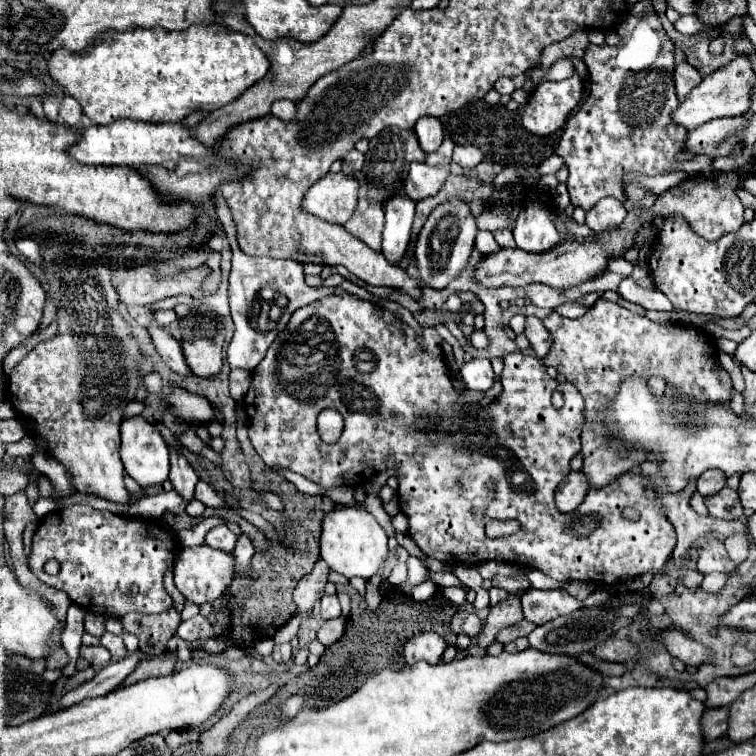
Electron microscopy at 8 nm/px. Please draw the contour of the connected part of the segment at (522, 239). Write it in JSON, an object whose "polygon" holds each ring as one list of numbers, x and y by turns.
{"polygon":[[537,204,523,206,517,218,513,236,515,236,517,248,535,252,535,254,553,250,555,246,559,246,559,242,563,242,561,234,557,232,555,224,549,218,549,212]]}

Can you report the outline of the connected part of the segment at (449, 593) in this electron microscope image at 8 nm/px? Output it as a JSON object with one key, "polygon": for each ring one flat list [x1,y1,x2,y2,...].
{"polygon":[[459,586,457,588,443,588,443,594,445,594,445,598,449,598,457,606,461,606,465,602,465,590]]}

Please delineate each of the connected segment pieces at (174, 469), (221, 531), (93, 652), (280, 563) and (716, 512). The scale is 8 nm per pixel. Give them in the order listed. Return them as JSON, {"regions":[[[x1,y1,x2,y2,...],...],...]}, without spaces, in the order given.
{"regions":[[[175,448,169,450,169,460,171,460,171,474,169,480,173,484,173,488,187,500,193,498,193,490,195,490,195,482,199,482,195,470,191,468,191,464,187,462,187,458,177,452]],[[225,524,209,530,205,536,205,544,219,548,219,550,225,550,225,552,231,552,235,548,235,542,237,542,237,536]],[[81,646,81,658,85,658,89,664,92,666,96,666,97,664,101,664,101,666,105,666,109,660,111,660,111,656,109,656,109,652,103,646]],[[245,422,237,424,237,438,245,454,245,462,249,464,251,470,251,488,255,492,275,492,285,502,285,508,281,512,281,518,285,520,283,528,279,530,279,536,283,536,283,540,267,538,269,548,263,552,255,552,251,558,251,578,235,578,229,590,225,592,227,596,221,604,221,610,217,612,217,620,225,612,231,616,227,638,235,646,251,648,259,640,273,638,275,632,295,614,295,602,291,602,291,590,295,590,299,578,305,576,317,562,321,520,325,514,329,514,329,510,335,508,335,502,327,496,309,496,299,492,291,482,287,482,273,468,269,468,253,450,247,438]],[[723,488,719,494,707,496,705,506,709,514,723,520,737,520,743,516,743,506,739,502,739,494,733,488]]]}

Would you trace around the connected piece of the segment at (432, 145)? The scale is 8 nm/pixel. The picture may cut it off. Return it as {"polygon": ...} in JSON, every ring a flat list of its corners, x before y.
{"polygon":[[435,116,419,118,419,122,415,124,415,134,419,138,421,148,427,154,435,152,441,146,441,142,443,142,443,128,441,128,441,122]]}

